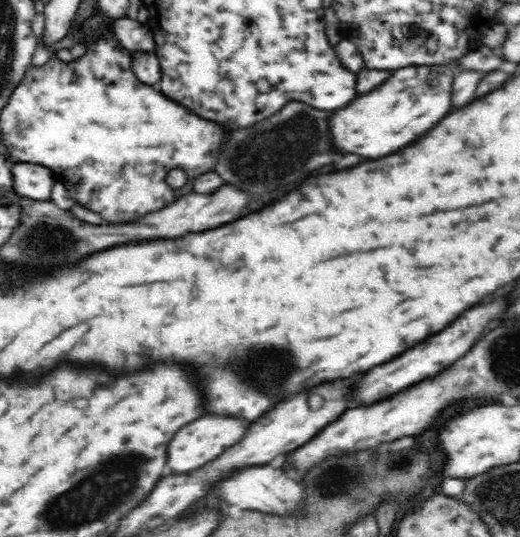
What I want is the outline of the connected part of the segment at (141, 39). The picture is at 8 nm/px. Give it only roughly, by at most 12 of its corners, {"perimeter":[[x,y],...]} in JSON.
{"perimeter":[[116,19],[113,36],[130,52],[154,52],[154,35],[144,24]]}

